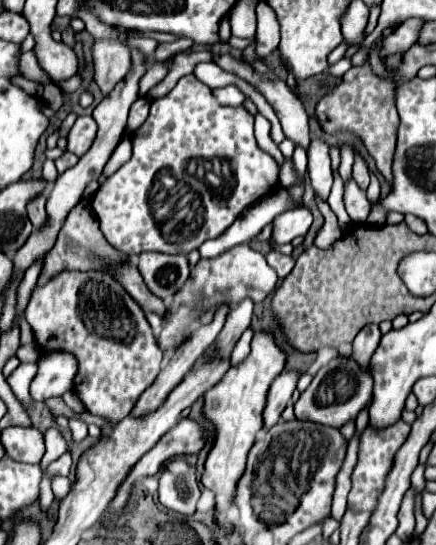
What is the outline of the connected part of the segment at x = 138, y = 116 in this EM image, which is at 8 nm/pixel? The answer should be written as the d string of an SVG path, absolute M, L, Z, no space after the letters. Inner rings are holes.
M139 98L137 102L133 102L131 112L129 112L129 122L127 122L127 128L125 130L129 134L133 134L145 122L147 114L149 114L149 100L147 98Z

